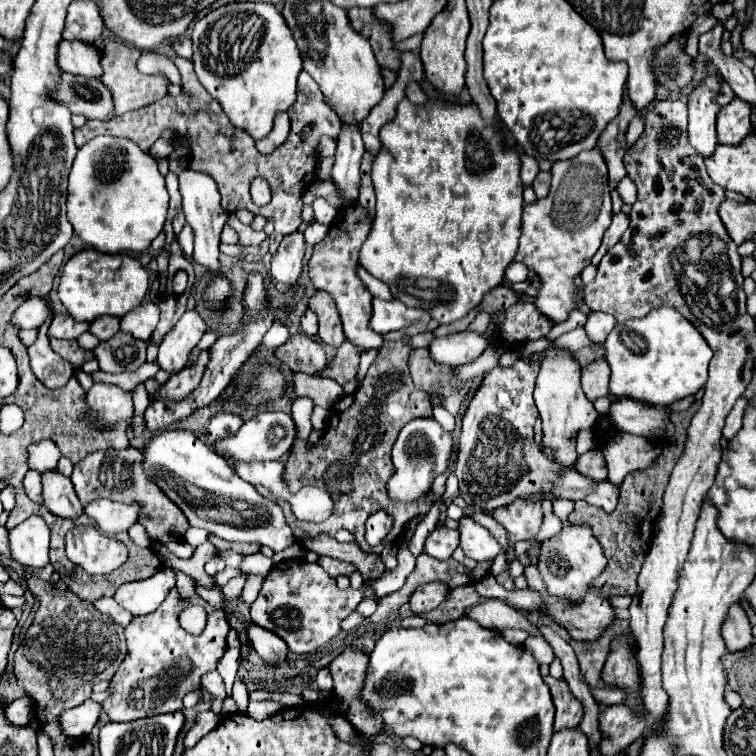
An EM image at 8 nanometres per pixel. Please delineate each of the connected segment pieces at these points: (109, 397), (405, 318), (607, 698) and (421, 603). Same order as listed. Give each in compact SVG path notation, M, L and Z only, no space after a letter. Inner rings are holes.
M94 383L88 391L88 407L90 417L100 419L102 423L116 423L120 419L128 419L134 413L132 395L118 385L112 383Z
M372 299L370 329L376 333L390 333L390 331L406 329L418 321L430 321L428 311L406 307L398 299L392 299L392 301Z
M592 689L592 695L594 695L594 699L598 699L600 703L606 703L606 705L624 703L628 699L628 695L618 689Z
M442 581L436 583L426 583L422 587L418 587L412 597L410 597L410 607L412 611L416 611L416 615L424 615L432 609L436 609L438 605L442 605L450 595L450 587Z

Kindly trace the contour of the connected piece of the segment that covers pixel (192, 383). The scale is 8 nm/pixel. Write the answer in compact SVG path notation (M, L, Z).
M204 349L204 351L200 353L198 361L196 361L192 367L186 367L186 369L182 369L180 373L172 375L172 377L162 385L158 397L154 397L154 399L160 399L160 397L162 397L162 399L172 399L172 401L176 401L176 399L182 399L182 397L190 395L190 393L198 387L202 375L204 375L204 371L206 371L208 361L210 361L210 349Z

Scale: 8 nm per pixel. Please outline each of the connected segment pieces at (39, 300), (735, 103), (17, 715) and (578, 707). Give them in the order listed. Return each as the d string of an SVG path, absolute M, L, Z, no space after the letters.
M30 297L14 315L14 323L20 329L34 329L40 327L50 315L54 313L54 307L44 297Z
M738 97L732 99L726 107L722 107L718 115L718 123L716 123L718 141L724 145L740 143L740 139L752 129L750 111L752 107L748 107L748 103L744 103Z
M26 695L18 697L14 703L8 705L8 721L16 725L28 725L32 719L32 709L30 709L30 699Z
M546 677L544 679L550 687L554 705L556 705L556 721L554 721L554 729L564 729L564 727L578 727L580 717L582 717L582 703L572 695L568 683L564 679L554 679L554 677Z

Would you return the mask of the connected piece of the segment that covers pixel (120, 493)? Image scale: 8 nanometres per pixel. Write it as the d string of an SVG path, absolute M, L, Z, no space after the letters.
M126 447L120 451L94 451L88 453L82 461L74 463L72 471L72 483L76 489L76 495L86 507L98 497L112 499L112 501L124 501L124 503L140 503L140 523L146 527L146 533L156 543L166 541L184 541L184 533L190 527L184 519L184 513L144 475L144 469L140 467L140 451L134 447Z

